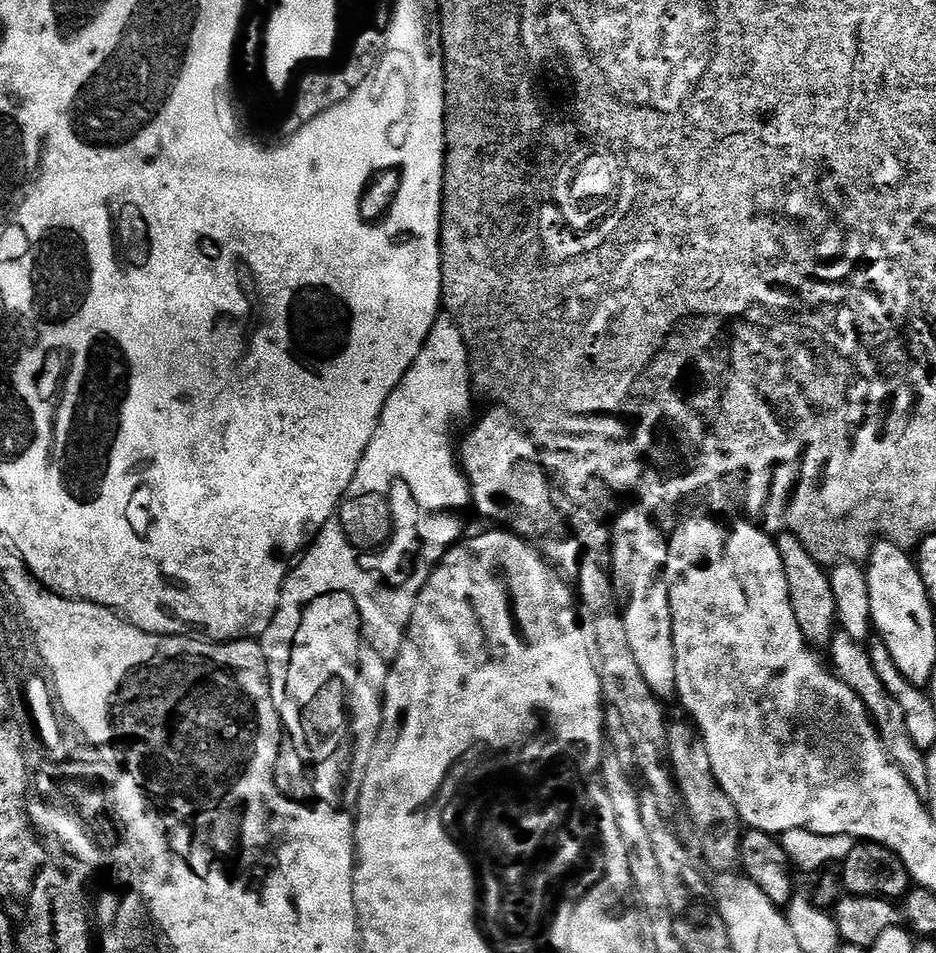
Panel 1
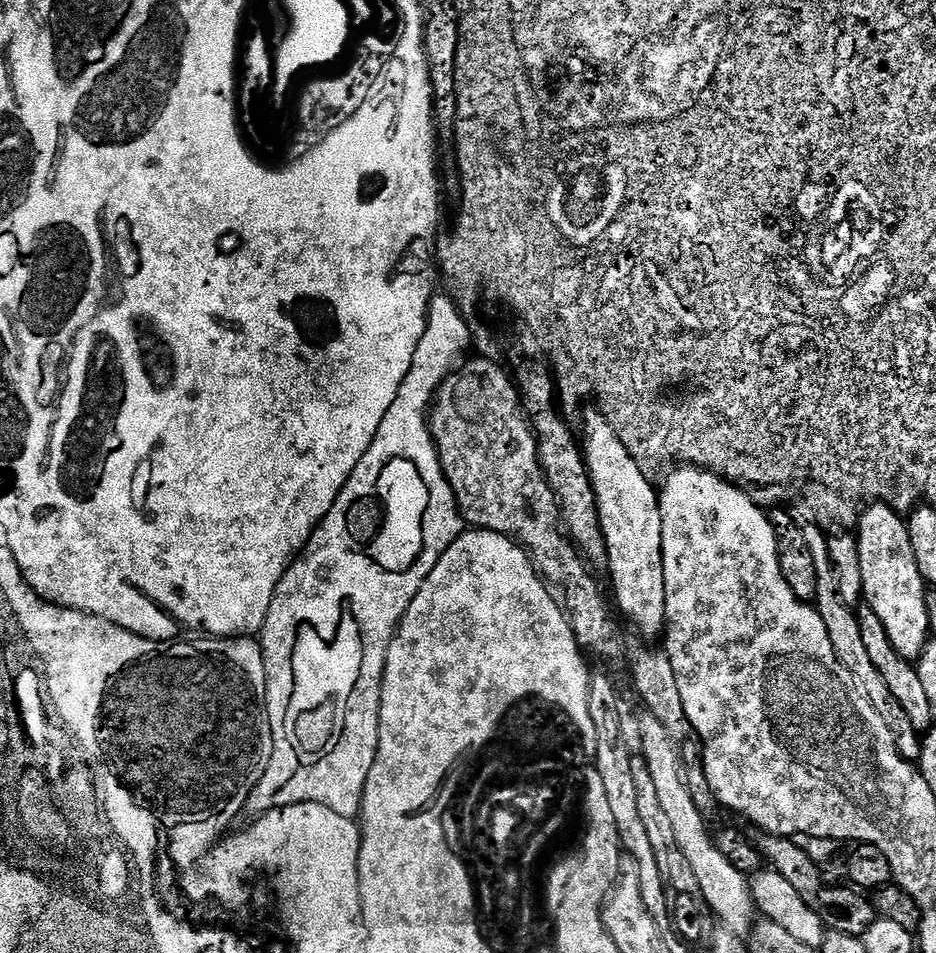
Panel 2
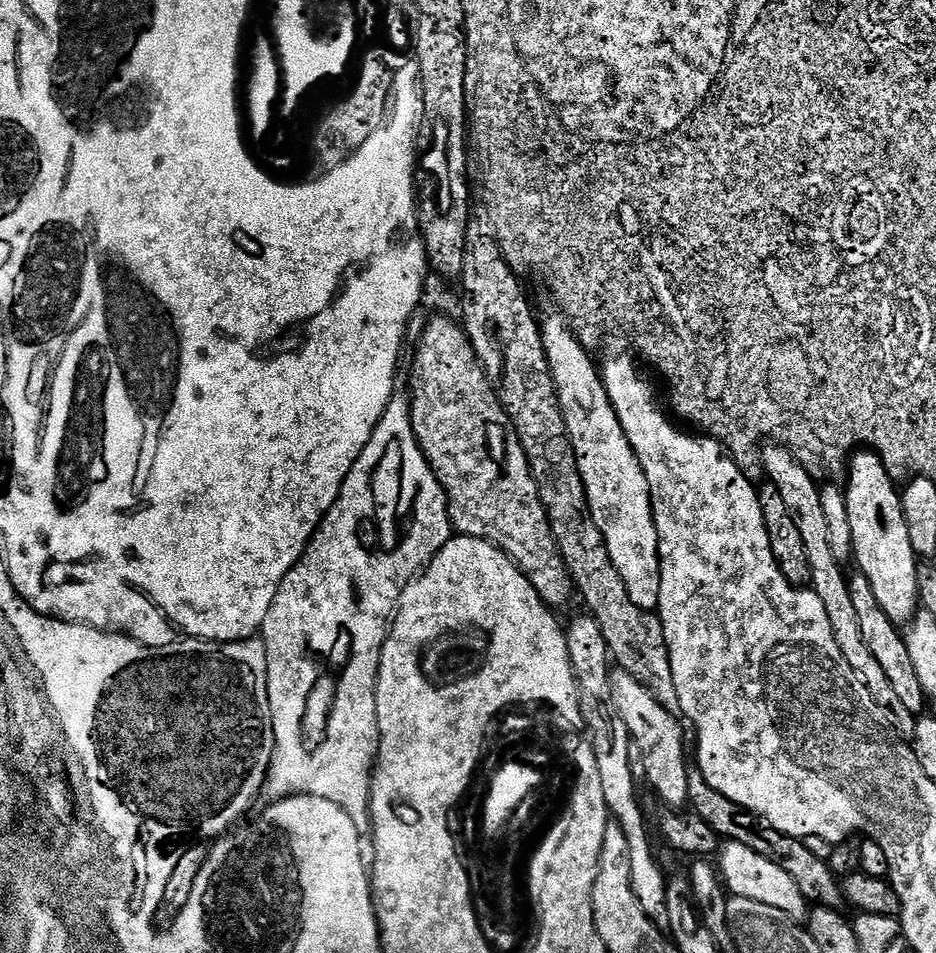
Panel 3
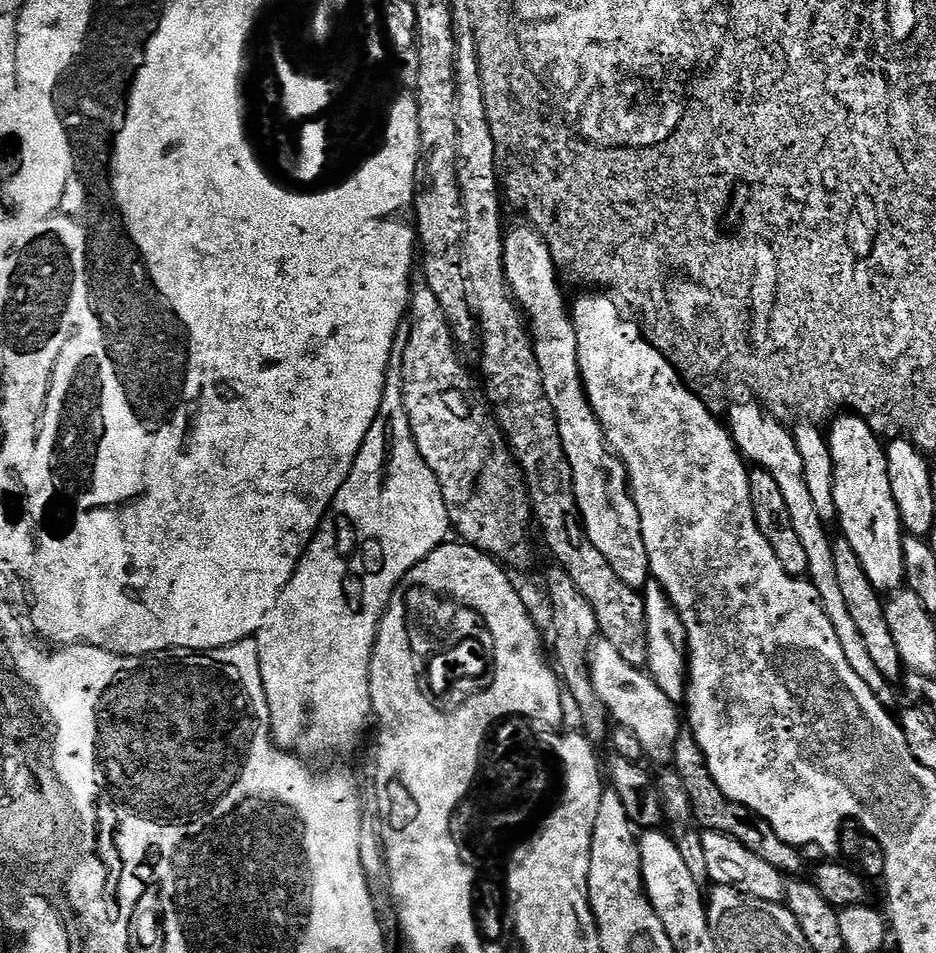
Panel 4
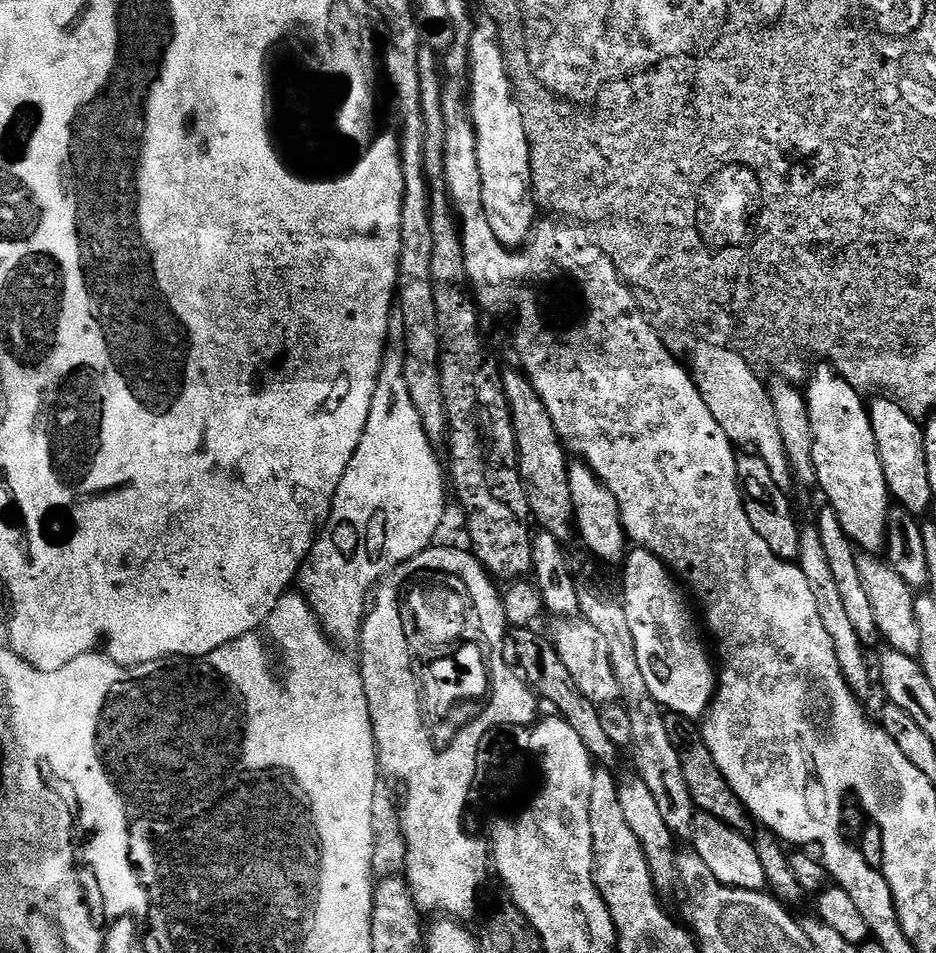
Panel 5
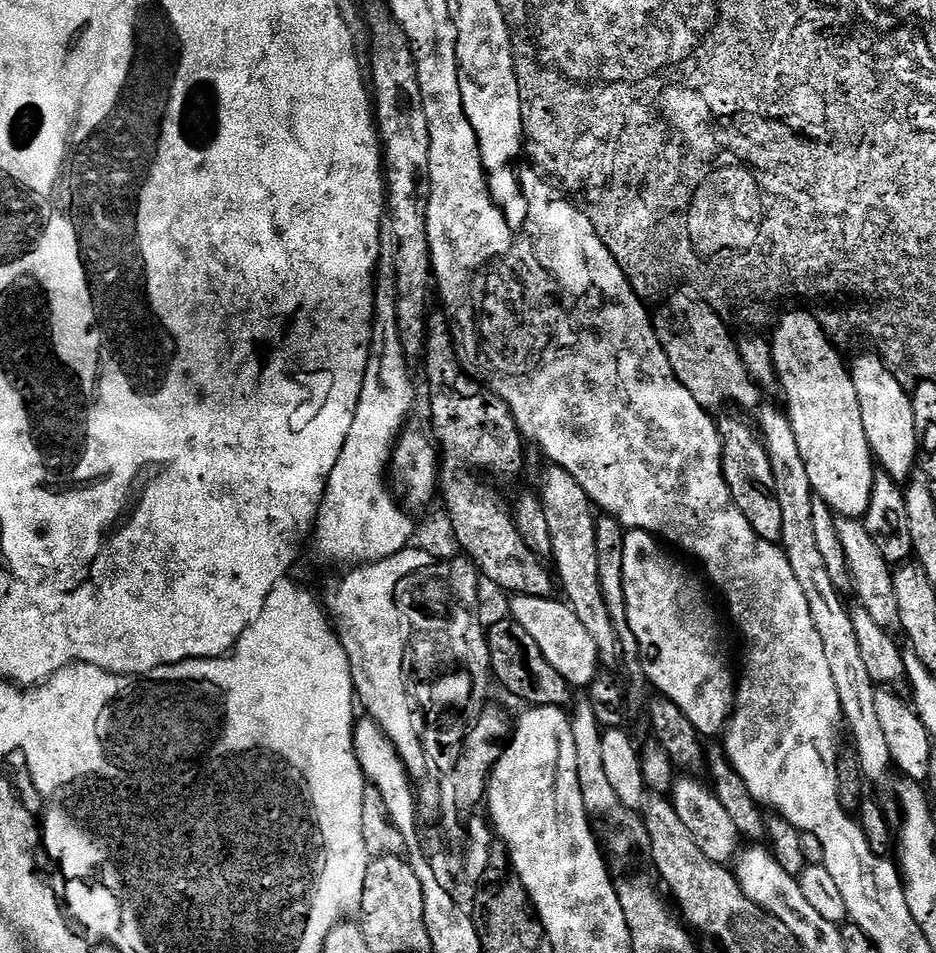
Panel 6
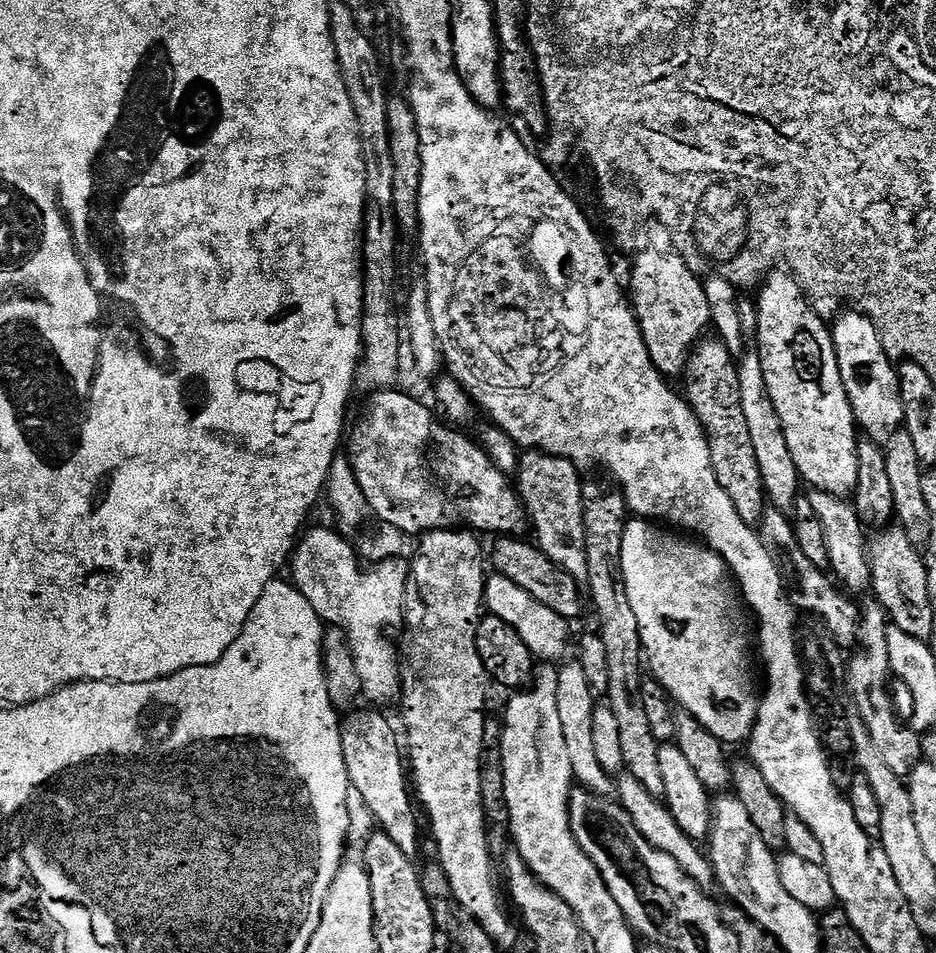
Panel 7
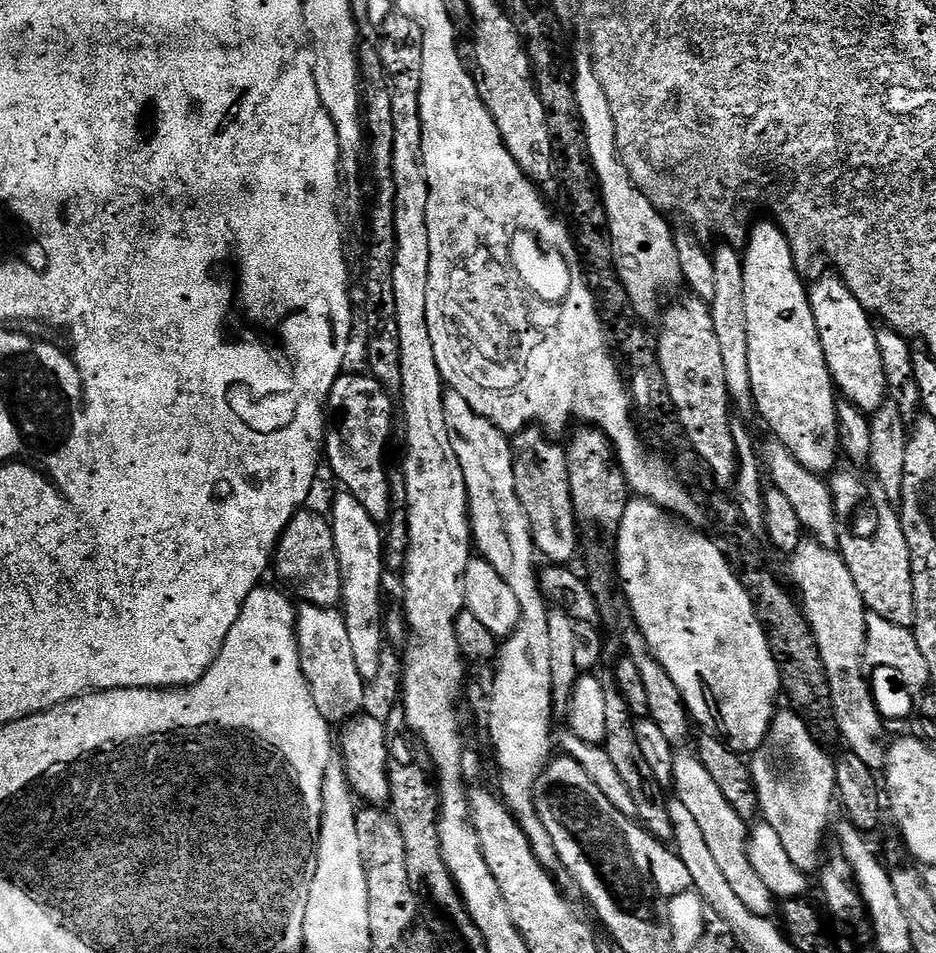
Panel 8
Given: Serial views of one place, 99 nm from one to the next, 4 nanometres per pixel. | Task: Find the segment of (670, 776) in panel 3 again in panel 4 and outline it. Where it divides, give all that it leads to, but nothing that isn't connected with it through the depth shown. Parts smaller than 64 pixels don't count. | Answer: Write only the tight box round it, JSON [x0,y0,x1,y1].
[588,640,682,763]

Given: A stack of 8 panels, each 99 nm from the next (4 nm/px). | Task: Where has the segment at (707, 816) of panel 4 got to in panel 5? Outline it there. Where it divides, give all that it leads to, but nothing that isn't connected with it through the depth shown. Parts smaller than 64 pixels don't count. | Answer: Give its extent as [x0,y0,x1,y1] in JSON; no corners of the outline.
[665,713,754,833]

